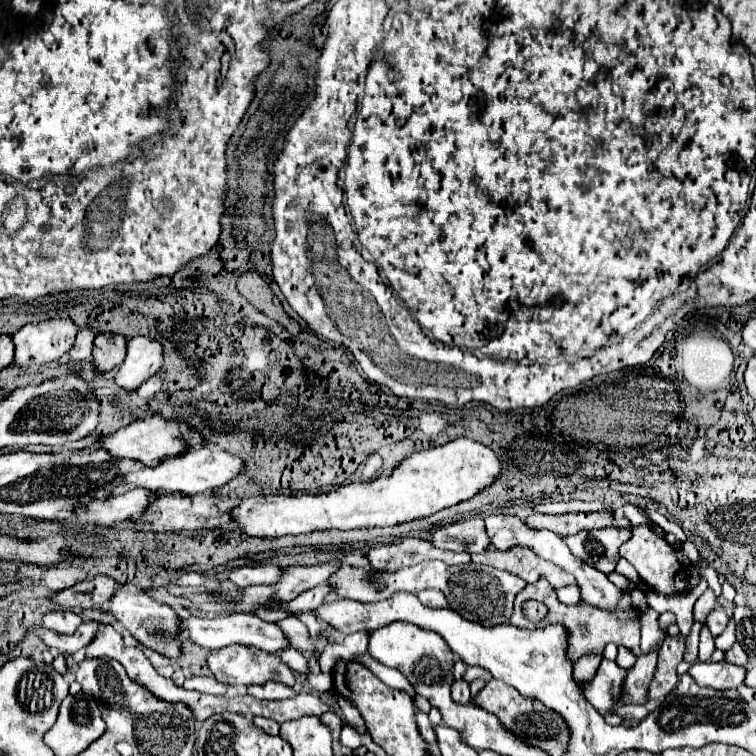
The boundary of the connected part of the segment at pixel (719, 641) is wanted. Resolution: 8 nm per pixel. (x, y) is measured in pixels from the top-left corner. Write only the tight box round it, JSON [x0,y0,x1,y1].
[714,617,736,652]

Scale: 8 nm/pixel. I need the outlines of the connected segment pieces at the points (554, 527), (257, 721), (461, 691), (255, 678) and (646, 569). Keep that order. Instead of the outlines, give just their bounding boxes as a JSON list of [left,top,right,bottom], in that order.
[[524,513,630,537],[253,717,280,735],[452,681,470,703],[206,645,294,687],[619,525,688,593]]

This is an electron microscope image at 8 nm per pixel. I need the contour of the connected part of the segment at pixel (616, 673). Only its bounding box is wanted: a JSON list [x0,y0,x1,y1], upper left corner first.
[582,659,626,713]

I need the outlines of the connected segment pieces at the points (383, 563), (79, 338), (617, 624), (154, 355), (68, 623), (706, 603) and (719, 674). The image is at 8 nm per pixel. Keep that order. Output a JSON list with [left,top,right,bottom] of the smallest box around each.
[[368,539,470,571],[68,329,96,363],[510,579,642,661],[114,337,162,391],[44,611,82,635],[693,588,716,624],[690,661,746,691]]

